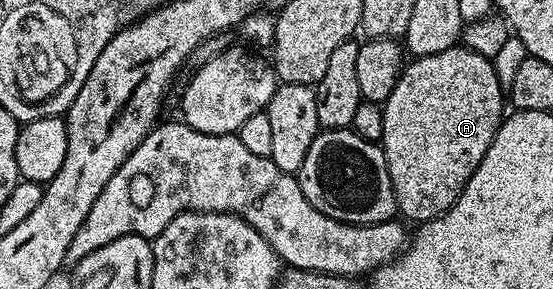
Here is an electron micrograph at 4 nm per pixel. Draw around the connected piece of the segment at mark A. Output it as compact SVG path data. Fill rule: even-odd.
M462 44L447 45L444 52L414 58L411 63L411 66L409 63L403 69L382 106L384 136L380 145L388 164L388 176L392 180L398 205L397 213L403 214L403 219L411 218L414 224L421 224L439 218L462 195L462 189L468 184L472 172L476 172L480 160L484 160L484 152L488 152L504 121L504 89L497 79L493 61Z

